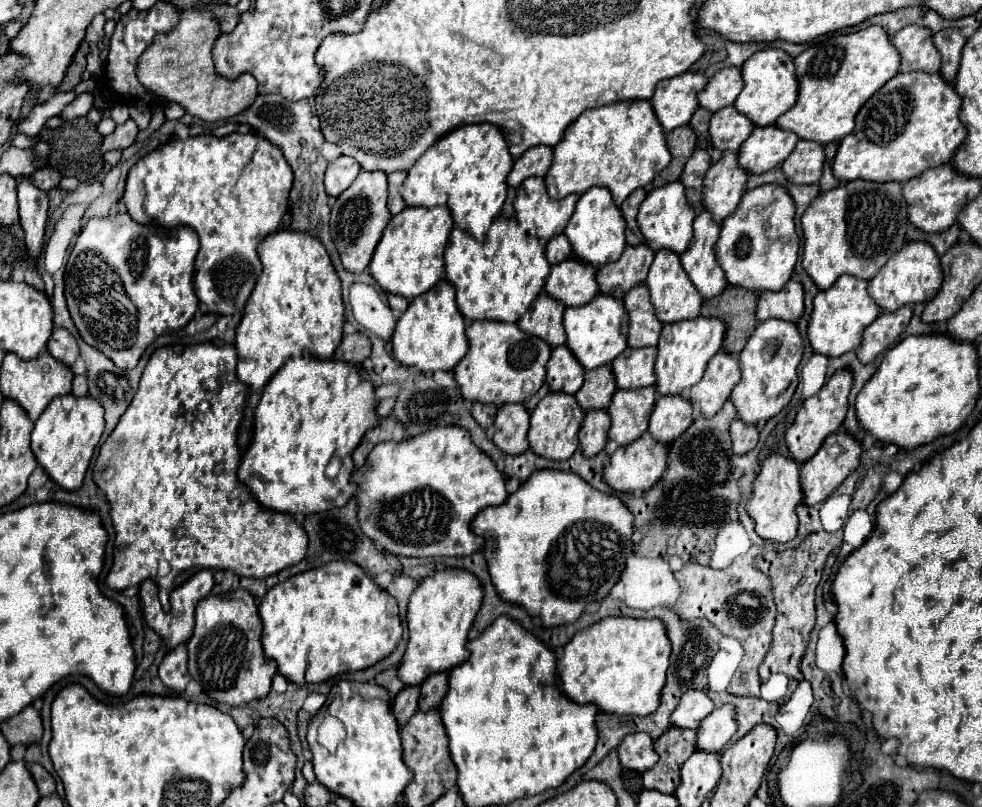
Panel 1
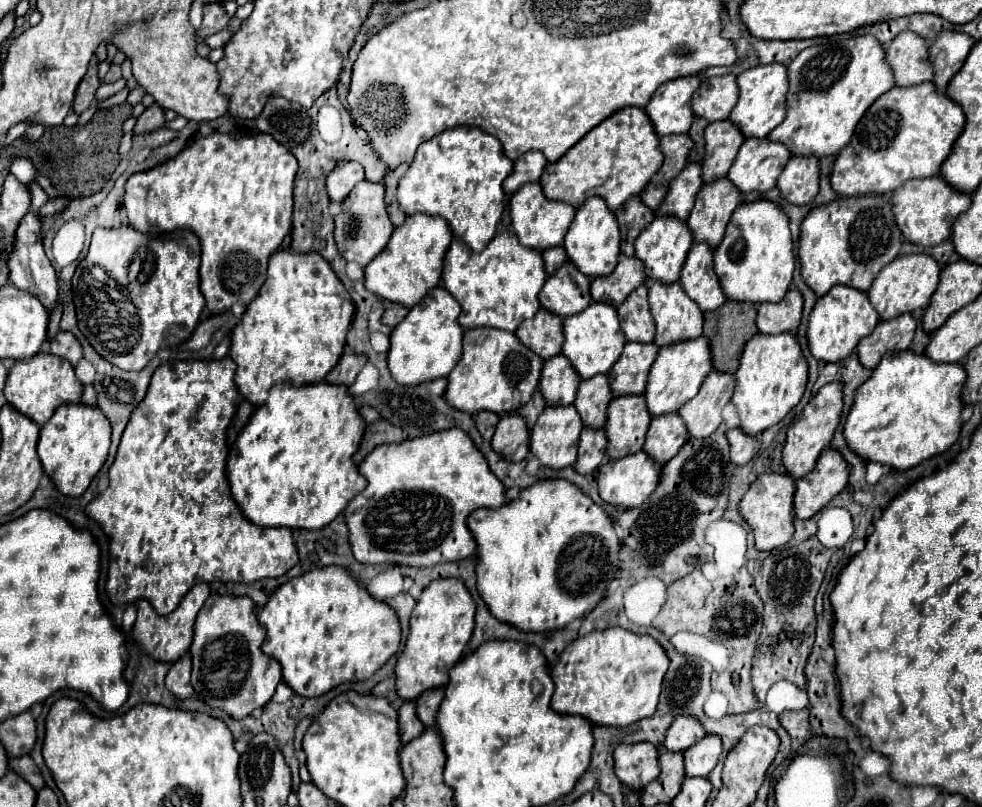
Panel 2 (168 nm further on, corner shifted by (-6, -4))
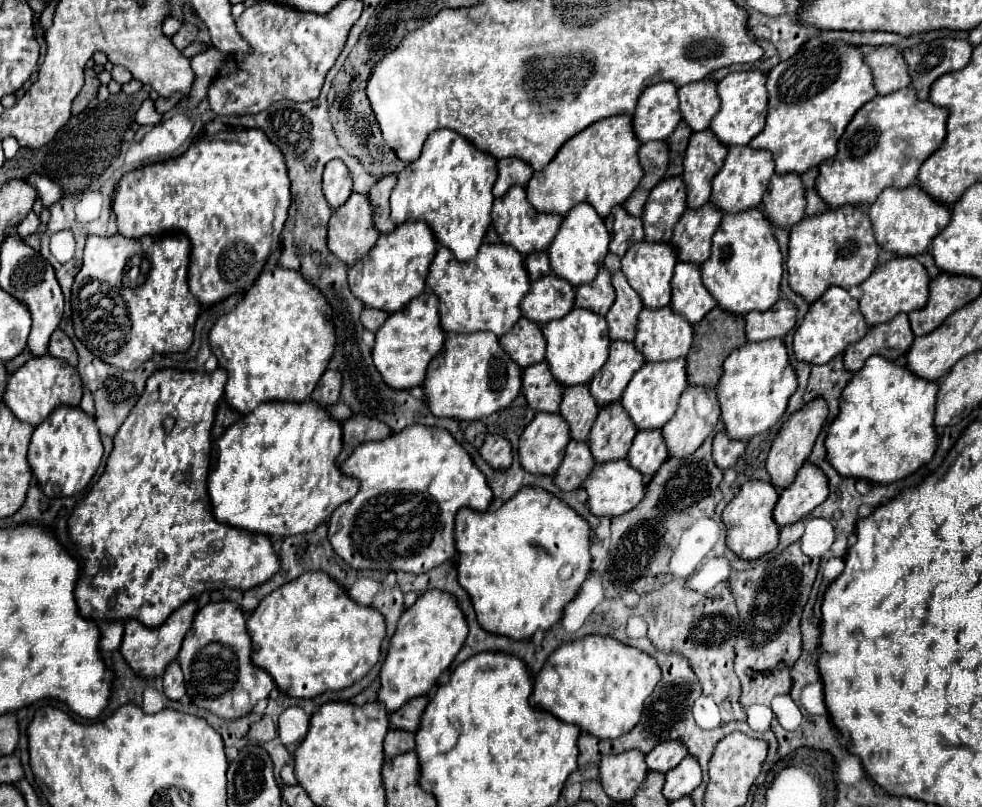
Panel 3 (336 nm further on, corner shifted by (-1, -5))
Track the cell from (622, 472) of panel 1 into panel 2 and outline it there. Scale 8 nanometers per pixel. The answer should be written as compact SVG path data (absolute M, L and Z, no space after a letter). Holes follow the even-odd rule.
M636 452L630 456L624 456L620 460L610 460L598 470L598 494L604 502L612 506L624 506L624 508L638 508L646 502L646 498L654 492L658 484L658 464L648 458L646 452Z

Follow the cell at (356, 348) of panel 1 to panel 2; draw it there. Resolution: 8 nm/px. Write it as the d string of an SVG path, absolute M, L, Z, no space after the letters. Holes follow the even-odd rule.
M344 352L340 362L336 364L336 368L332 368L332 372L326 376L328 384L340 384L340 386L352 386L360 368L366 364L366 360L362 356L356 356L352 352Z

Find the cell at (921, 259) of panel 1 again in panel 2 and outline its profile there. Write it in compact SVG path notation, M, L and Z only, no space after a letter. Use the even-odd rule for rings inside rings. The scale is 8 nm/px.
M908 254L908 256L896 256L872 282L868 288L868 300L876 308L882 320L892 320L906 312L916 312L928 306L936 286L938 286L940 266L932 256L926 254Z

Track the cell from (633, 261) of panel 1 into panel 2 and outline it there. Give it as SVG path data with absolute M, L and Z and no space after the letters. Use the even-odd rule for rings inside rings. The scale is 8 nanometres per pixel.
M618 256L618 264L610 276L598 276L590 284L590 296L594 302L604 302L610 306L620 306L626 296L638 288L644 282L644 276L640 276L640 264L636 264L636 258Z

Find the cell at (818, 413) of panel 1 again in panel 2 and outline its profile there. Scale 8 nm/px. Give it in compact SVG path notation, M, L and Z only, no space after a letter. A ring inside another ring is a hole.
M826 384L818 394L812 396L812 400L802 410L800 418L790 426L790 430L786 434L786 442L782 448L782 456L784 456L782 464L786 466L788 476L798 480L816 466L820 452L830 444L830 440L834 436L834 430L840 422L840 412L842 412L842 388L840 388L840 384Z

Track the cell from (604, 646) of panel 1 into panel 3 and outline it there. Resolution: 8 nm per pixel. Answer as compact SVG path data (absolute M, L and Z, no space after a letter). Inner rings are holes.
M585 635L577 641L561 645L543 665L539 675L535 677L535 691L531 697L533 705L541 705L545 711L551 711L553 717L575 723L581 731L591 733L599 739L615 739L627 733L635 723L639 723L641 709L645 699L653 693L655 685L659 683L661 669L657 661L629 645L623 645L615 637L601 637L601 635Z

